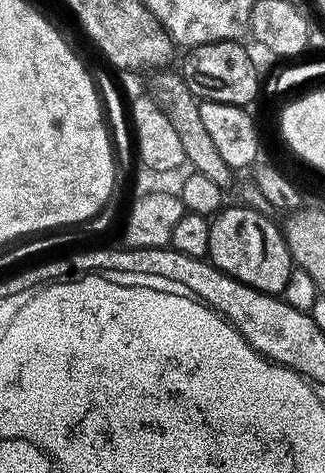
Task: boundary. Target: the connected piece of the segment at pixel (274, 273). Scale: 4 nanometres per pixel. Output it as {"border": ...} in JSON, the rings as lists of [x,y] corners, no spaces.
{"border":[[[223,206],[210,219],[208,249],[209,262],[218,270],[231,275],[237,283],[269,295],[281,296],[296,268],[294,260],[290,258],[281,226],[277,222],[274,224],[264,212],[257,211],[254,207]]]}

